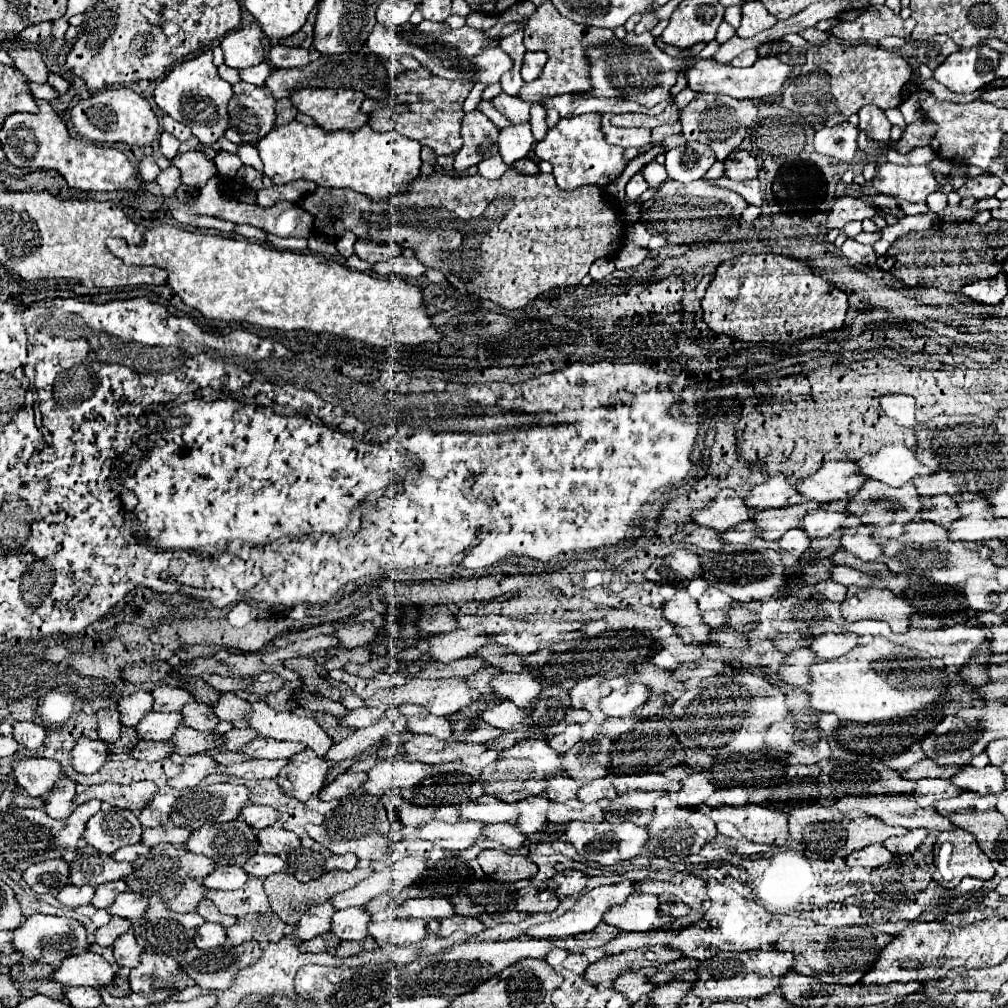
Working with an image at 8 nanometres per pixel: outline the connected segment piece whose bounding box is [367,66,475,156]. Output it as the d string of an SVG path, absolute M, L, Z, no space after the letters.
M420 66L419 70L407 70L393 78L389 98L385 106L379 106L369 112L367 124L379 132L397 130L399 134L421 142L421 146L429 146L435 156L449 156L461 150L461 120L465 116L461 104L463 98L471 92L475 82L457 82L457 80L443 80L437 78L431 70Z

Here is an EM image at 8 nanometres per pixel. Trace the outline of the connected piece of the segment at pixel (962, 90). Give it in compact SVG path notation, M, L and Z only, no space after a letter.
M989 46L959 50L933 70L933 78L955 94L969 94L995 80L999 56L1001 54Z

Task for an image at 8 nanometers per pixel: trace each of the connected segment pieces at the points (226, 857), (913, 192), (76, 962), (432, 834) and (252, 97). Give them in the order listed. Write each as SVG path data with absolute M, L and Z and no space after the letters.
M233 820L223 824L205 824L199 830L193 830L183 846L193 854L213 858L217 866L241 866L257 854L259 842L249 824Z
M885 162L873 178L873 188L879 194L919 202L937 190L937 180L927 166L895 166Z
M85 952L65 958L49 980L57 980L63 986L107 986L113 984L115 970L99 954Z
M433 820L415 832L417 838L429 840L443 850L463 850L471 846L481 836L481 822L455 822L447 824L441 820Z
M247 82L235 84L233 92L235 92L233 102L229 102L229 124L233 130L241 134L245 142L257 144L275 128L275 98L269 94L265 86L253 86Z

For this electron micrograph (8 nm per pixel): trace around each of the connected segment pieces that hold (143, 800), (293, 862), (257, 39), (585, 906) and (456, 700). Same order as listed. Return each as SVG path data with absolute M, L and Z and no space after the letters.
M135 782L129 786L121 784L95 784L85 788L81 794L77 794L73 800L75 804L83 804L89 800L101 800L117 808L125 810L141 810L147 806L149 798L157 792L157 786L153 782Z
M313 842L309 848L299 846L297 850L289 852L289 856L287 856L287 872L291 872L291 868L293 868L293 876L299 882L315 880L335 868L349 872L355 866L357 866L355 854L337 856L337 854L329 852L325 846L319 846L317 842Z
M257 22L249 24L247 28L229 32L221 40L225 64L231 68L237 68L237 70L261 64L265 60L261 38L263 38L263 32Z
M633 882L599 886L589 892L583 892L571 910L567 910L563 916L551 920L551 922L529 926L525 930L525 936L529 936L529 938L565 938L565 936L573 936L573 934L591 932L601 922L603 914L609 910L611 904L625 902L627 896L633 892L635 892Z
M411 678L405 684L405 700L425 706L431 714L445 716L471 704L471 690L459 678L419 680Z

